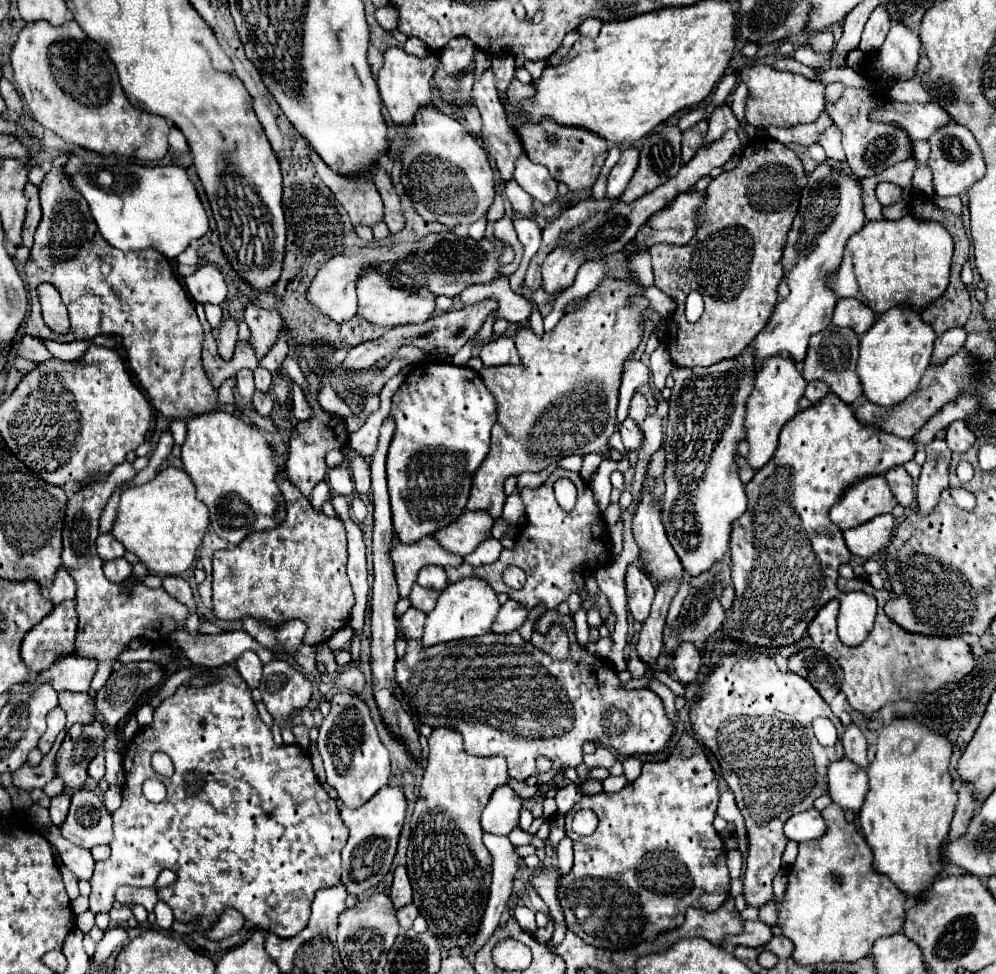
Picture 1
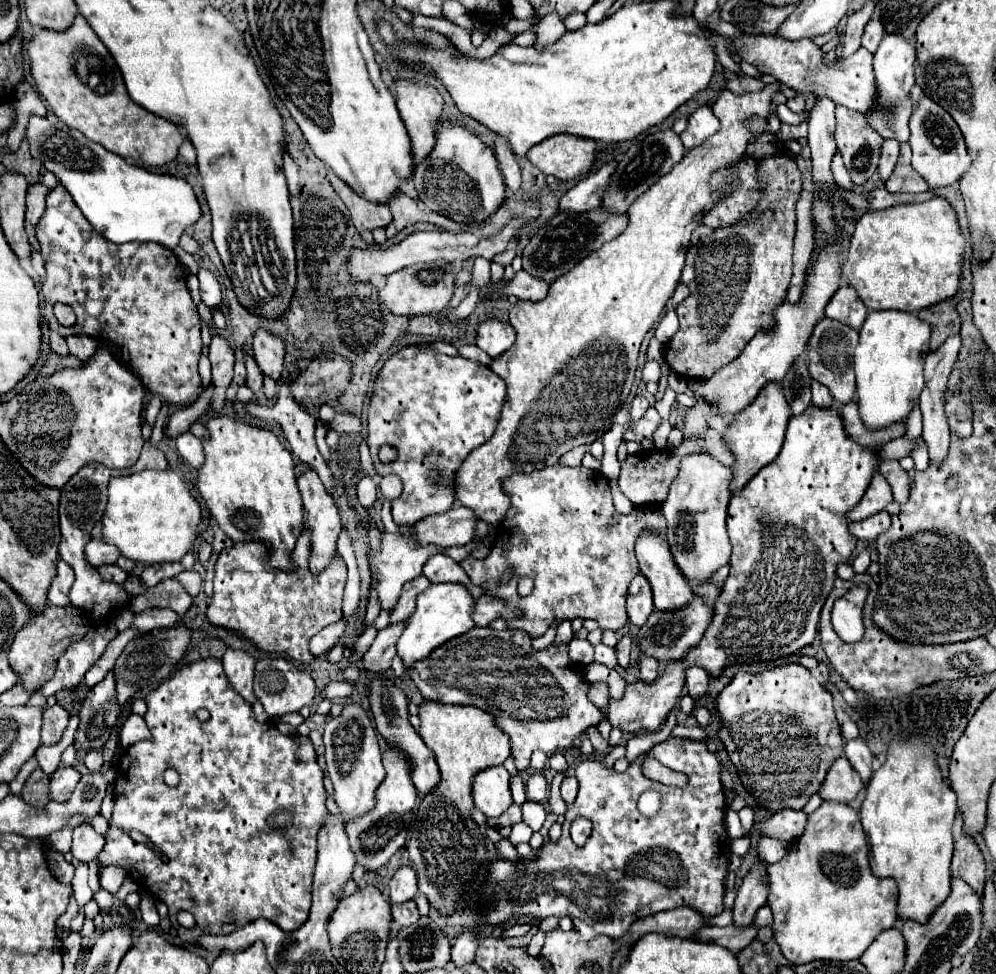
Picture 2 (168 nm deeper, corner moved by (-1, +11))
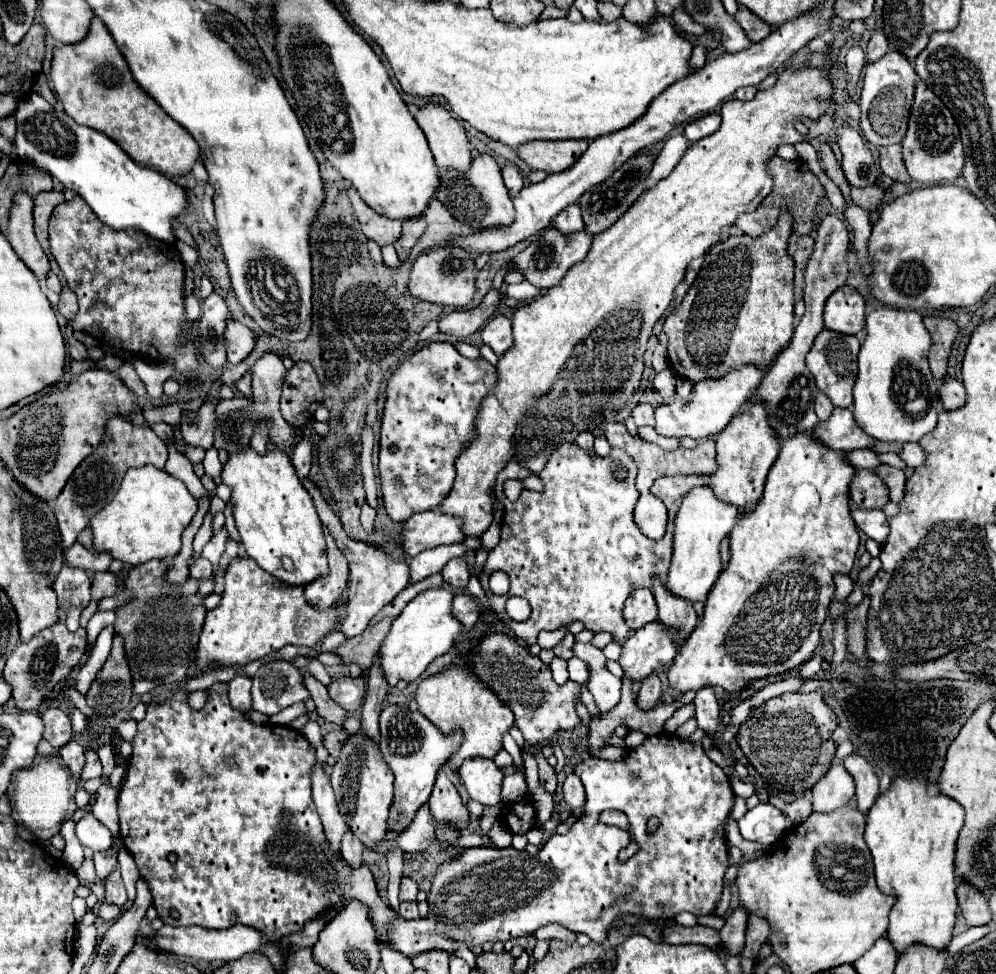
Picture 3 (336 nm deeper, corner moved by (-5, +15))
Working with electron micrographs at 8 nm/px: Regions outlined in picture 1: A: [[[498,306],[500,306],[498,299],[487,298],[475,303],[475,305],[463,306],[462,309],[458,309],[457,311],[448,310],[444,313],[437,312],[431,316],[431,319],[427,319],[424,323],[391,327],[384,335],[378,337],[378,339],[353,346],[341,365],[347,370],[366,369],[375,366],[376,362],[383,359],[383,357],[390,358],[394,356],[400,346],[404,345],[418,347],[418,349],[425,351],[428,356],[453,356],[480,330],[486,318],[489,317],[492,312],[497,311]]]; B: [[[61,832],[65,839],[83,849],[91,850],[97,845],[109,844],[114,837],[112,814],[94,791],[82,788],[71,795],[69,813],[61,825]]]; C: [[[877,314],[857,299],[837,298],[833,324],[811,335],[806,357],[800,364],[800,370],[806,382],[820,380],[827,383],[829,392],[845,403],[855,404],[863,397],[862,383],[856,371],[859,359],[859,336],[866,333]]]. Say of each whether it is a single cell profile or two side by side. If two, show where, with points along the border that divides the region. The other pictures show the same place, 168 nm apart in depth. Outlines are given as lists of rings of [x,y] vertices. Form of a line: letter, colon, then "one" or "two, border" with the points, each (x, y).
A: one
B: one
C: two, border (833, 324), (851, 328), (859, 335)

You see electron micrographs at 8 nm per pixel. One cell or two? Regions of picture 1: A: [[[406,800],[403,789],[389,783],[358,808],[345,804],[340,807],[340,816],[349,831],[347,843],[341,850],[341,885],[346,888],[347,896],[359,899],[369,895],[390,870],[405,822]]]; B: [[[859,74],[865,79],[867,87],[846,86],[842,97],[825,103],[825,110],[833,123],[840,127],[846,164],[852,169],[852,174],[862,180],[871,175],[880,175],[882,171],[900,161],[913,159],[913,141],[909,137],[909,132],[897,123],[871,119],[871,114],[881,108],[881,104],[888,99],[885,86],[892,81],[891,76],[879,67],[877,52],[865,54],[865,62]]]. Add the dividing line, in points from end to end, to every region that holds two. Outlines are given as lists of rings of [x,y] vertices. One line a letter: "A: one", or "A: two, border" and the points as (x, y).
A: one
B: one

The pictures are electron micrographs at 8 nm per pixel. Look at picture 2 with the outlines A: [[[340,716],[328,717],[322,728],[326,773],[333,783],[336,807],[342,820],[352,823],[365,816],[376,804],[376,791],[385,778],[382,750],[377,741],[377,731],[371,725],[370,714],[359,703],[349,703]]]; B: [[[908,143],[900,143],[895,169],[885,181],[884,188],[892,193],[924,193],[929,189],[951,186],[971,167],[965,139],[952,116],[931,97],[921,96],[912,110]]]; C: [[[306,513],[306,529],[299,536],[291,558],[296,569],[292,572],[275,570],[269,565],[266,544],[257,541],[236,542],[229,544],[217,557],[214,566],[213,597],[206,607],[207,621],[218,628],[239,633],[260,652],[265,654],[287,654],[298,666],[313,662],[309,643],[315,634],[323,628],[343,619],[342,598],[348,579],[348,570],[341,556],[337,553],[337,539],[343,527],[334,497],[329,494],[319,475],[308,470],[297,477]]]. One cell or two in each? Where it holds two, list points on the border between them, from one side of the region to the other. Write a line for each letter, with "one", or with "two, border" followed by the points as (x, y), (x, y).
A: one
B: two, border (908, 143), (911, 151), (910, 165), (930, 188)
C: two, border (307, 528), (310, 530), (310, 551), (307, 565), (313, 575), (325, 569), (336, 552)

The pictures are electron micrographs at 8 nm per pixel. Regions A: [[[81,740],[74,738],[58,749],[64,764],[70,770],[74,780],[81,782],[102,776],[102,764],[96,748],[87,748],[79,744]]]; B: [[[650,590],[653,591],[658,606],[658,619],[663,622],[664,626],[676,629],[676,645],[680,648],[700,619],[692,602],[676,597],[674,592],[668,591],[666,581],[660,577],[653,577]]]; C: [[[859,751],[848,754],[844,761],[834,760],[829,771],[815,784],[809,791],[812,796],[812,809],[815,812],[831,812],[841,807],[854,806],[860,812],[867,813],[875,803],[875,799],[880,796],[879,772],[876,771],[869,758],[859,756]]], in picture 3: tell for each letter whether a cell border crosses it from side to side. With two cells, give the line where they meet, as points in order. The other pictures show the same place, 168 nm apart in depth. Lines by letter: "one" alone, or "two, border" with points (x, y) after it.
A: two, border (87, 748), (80, 772), (82, 780)
B: one
C: two, border (842, 761), (843, 767), (854, 780), (854, 802)

